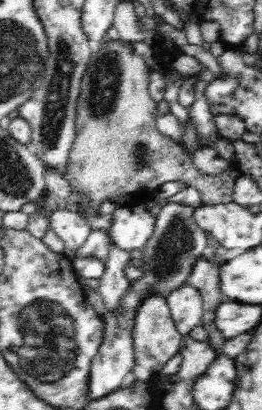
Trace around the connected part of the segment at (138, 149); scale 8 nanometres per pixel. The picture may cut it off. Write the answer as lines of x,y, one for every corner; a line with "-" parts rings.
125,38
105,42
100,50
93,55
82,78
82,91
77,107
76,142
72,146
71,168
66,179
74,190
82,190
88,194
94,208
104,201
115,201
125,204
125,196
137,192
145,186
145,182
155,180
159,184
181,181
187,186
194,186
200,193
200,199
205,204
225,204
231,202
234,186
242,172
239,170
236,158
232,158
225,172
217,175
207,175
193,164
187,151
173,139
165,138
156,128
157,102
149,96
147,89
151,86
149,70
151,67
145,62
135,46
125,42

